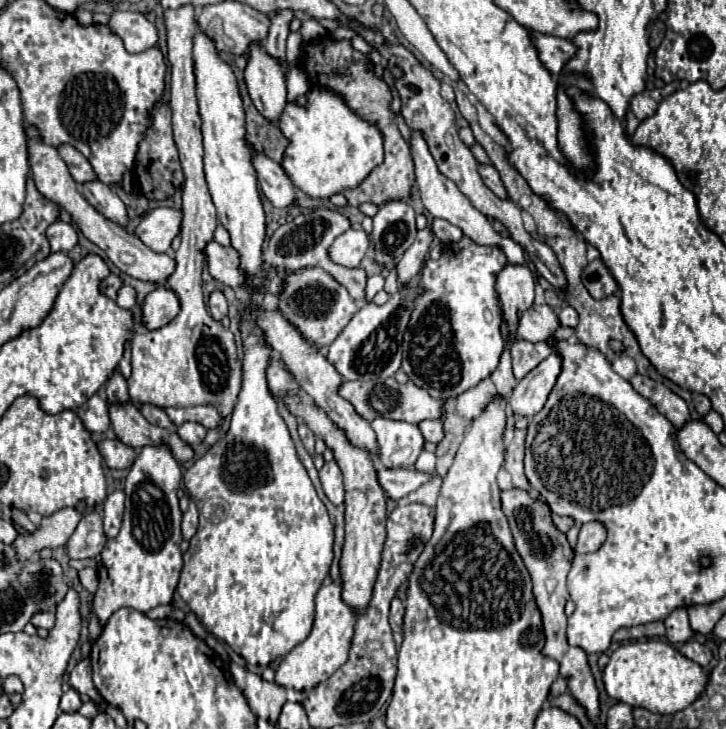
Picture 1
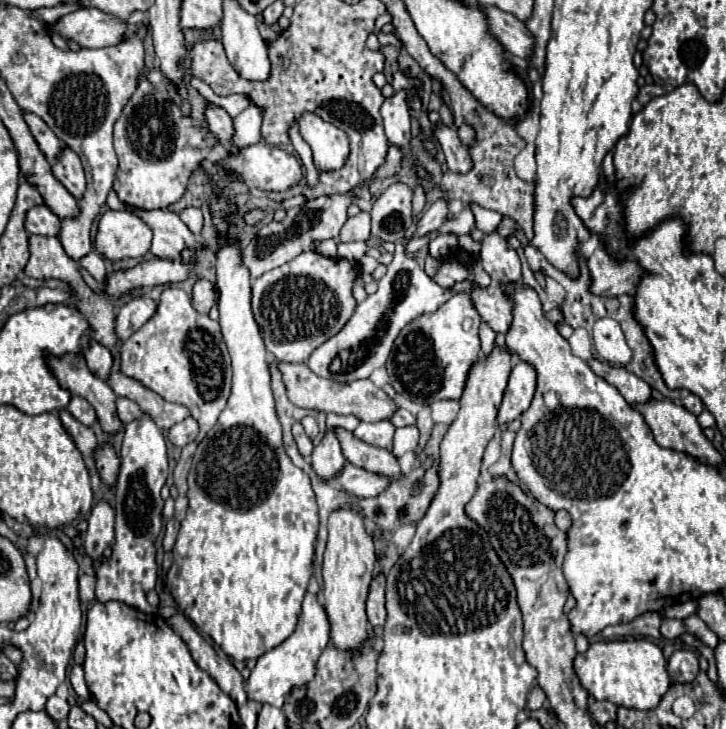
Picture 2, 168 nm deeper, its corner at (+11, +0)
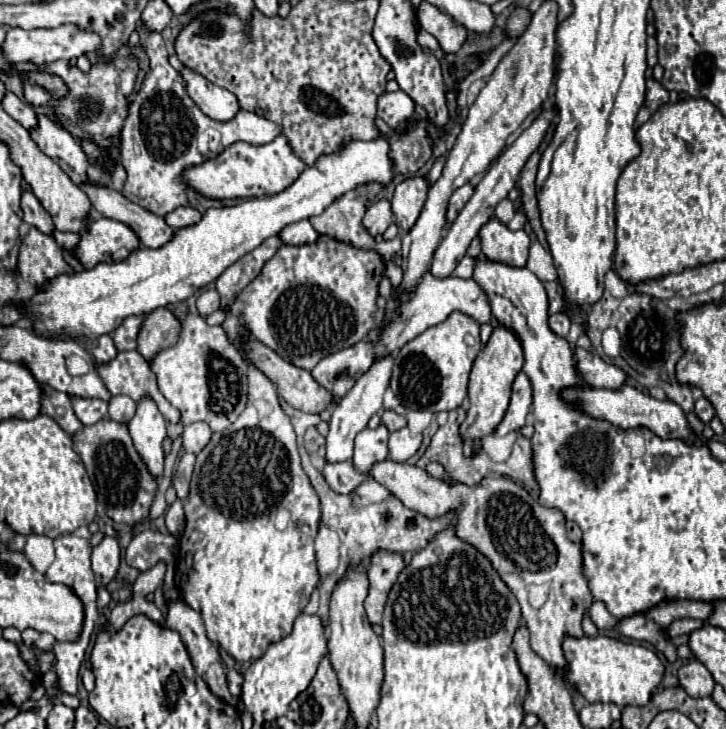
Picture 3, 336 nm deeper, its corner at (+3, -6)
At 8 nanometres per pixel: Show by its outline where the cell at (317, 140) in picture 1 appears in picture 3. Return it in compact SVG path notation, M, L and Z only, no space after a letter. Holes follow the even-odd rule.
M278 135L272 143L262 147L252 147L248 143L234 143L226 147L216 159L204 161L200 167L190 167L184 171L184 179L190 187L210 199L236 199L236 197L260 197L260 195L276 195L294 183L304 171L302 161L296 155L290 155L288 141L284 135Z

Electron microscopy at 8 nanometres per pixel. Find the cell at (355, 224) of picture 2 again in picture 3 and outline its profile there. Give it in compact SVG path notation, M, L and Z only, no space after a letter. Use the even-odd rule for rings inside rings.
M380 199L376 203L372 203L368 209L366 209L366 215L364 215L364 229L376 237L376 235L382 235L390 223L392 223L392 209L390 209L390 203L386 199Z

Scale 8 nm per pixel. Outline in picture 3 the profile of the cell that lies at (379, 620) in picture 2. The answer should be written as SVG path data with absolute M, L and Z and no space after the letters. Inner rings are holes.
M378 551L376 555L372 555L372 563L368 569L370 591L364 601L364 609L370 623L382 623L382 611L388 599L388 591L396 583L396 577L400 575L402 569L404 561L396 553Z

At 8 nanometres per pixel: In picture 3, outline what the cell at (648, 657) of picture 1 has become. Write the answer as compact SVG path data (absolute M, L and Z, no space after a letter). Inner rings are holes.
M598 635L594 639L566 637L562 647L568 659L566 681L588 703L616 703L618 707L626 705L644 707L650 701L652 693L660 687L664 677L664 665L660 657L644 645L630 645L618 639Z

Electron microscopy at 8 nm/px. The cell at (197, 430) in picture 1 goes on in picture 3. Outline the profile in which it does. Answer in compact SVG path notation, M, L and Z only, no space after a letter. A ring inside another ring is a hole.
M204 421L184 427L182 445L184 445L184 451L188 451L188 453L194 453L194 455L200 453L208 445L210 439L212 439L212 431L210 431L208 423L204 423Z

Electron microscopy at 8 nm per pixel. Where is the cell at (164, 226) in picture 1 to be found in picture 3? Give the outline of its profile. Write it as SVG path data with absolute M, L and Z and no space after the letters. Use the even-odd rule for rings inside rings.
M98 217L92 221L90 229L82 233L76 257L86 269L92 269L100 263L118 263L128 259L138 245L138 235L126 223Z

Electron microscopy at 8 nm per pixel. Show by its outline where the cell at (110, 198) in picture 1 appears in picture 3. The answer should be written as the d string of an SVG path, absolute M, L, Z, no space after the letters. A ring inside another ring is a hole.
M40 115L40 127L36 127L36 131L30 131L30 135L38 143L42 153L46 153L54 163L58 163L74 185L88 183L88 155L84 153L80 143L56 121L46 115Z

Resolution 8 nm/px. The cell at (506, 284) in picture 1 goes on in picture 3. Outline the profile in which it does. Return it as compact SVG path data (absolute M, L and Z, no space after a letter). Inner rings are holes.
M490 219L478 235L482 241L482 253L490 261L510 267L526 267L530 237L522 229L510 231L502 221Z

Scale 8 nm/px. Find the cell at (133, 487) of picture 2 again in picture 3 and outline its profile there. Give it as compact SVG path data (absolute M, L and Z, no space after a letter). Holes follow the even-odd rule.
M142 399L138 403L134 419L128 423L130 437L136 451L140 453L144 465L154 479L164 473L164 439L166 439L166 419L160 415L152 399Z

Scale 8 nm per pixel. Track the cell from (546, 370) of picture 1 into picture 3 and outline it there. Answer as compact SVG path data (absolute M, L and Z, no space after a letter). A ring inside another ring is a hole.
M520 371L512 385L510 407L508 407L502 423L496 427L494 435L506 435L510 431L522 429L526 423L526 417L530 413L530 405L532 405L532 385L530 385L528 375Z

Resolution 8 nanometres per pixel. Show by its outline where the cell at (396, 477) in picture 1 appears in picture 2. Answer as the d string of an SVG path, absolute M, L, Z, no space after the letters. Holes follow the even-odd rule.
M346 463L344 469L340 469L340 473L334 477L334 481L350 495L358 495L358 497L376 497L378 493L382 493L388 485L388 479L376 473L370 473L366 469L360 469L352 463Z

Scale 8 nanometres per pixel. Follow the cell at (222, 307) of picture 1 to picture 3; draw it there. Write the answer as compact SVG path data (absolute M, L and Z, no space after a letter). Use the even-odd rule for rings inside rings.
M216 289L202 291L200 297L198 297L198 301L196 301L196 307L198 307L198 311L200 311L202 317L208 317L214 311L218 311L220 309L220 295L218 295L218 291Z

